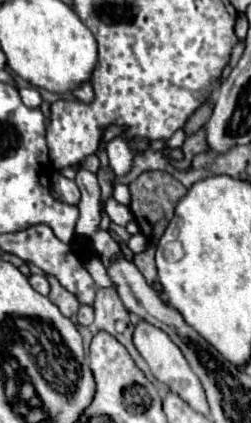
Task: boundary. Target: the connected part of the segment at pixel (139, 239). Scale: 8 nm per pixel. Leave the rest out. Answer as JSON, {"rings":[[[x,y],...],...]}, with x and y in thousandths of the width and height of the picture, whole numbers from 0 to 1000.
{"rings":[[[534,553],[518,567],[510,567],[510,586],[534,596],[534,600],[558,600],[590,586],[590,567],[574,553]]]}

